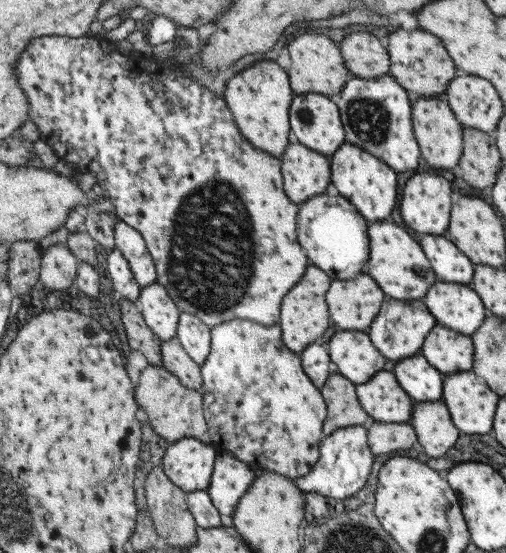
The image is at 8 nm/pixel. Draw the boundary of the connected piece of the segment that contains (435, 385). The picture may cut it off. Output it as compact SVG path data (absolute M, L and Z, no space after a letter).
M421 354L411 356L395 366L397 382L413 400L439 400L443 376Z

